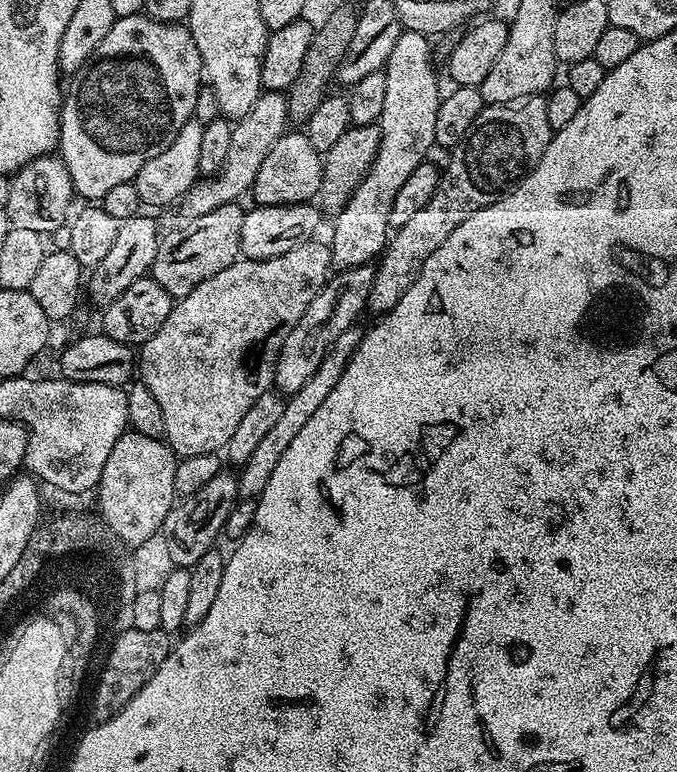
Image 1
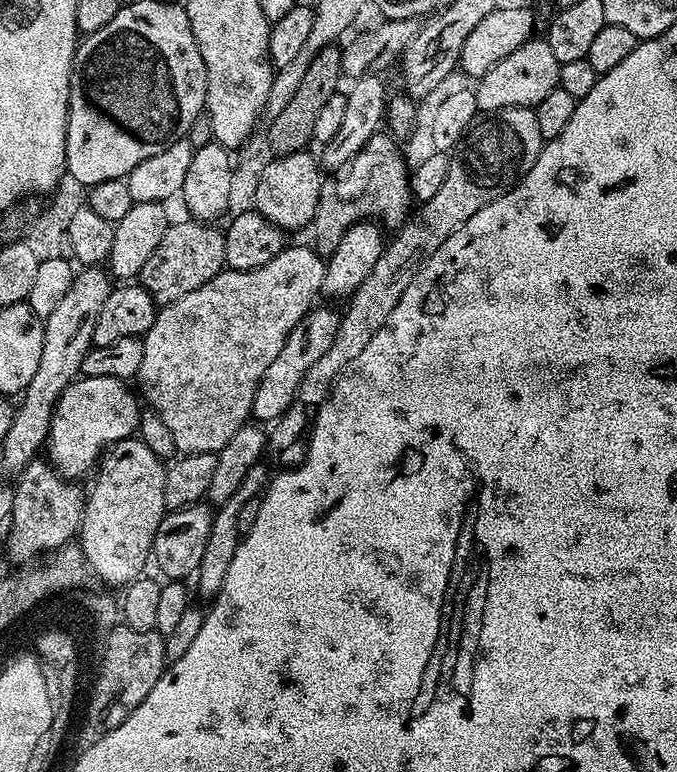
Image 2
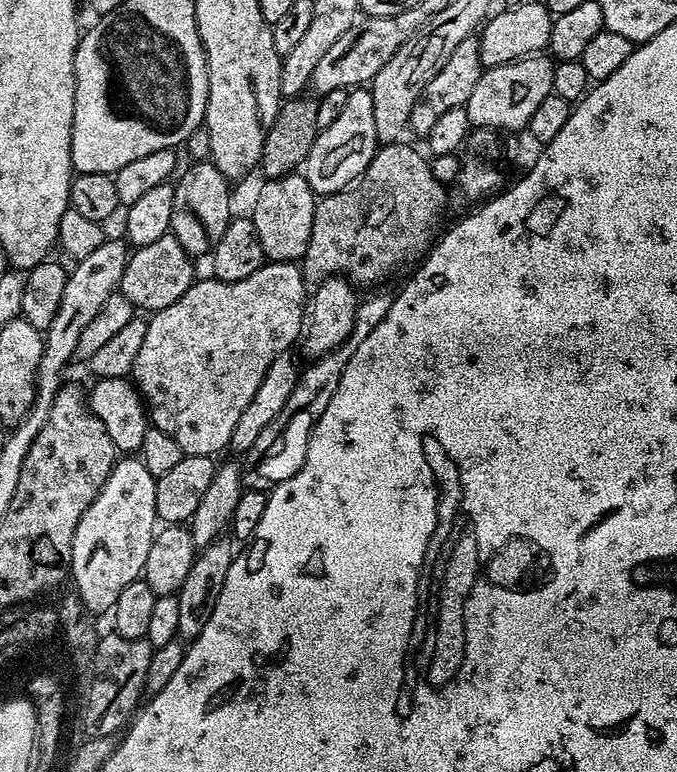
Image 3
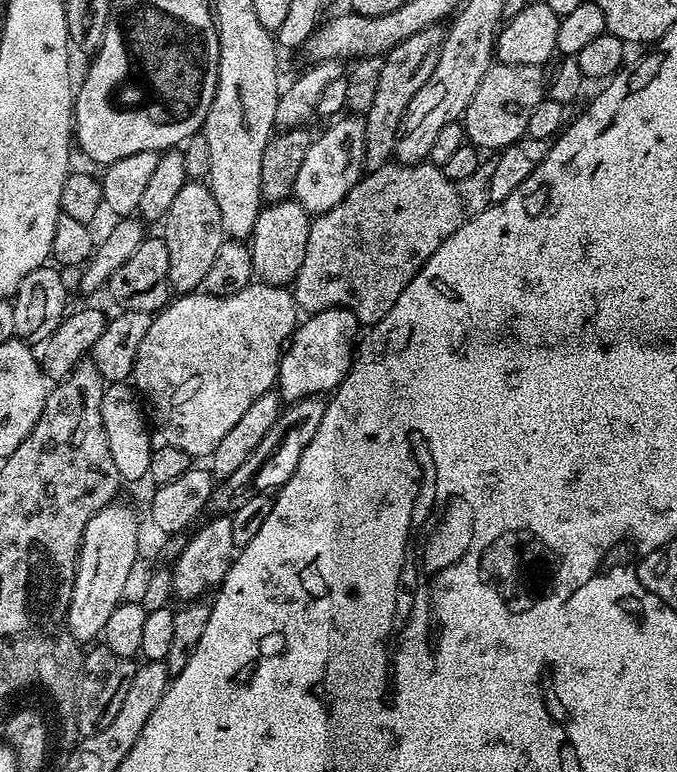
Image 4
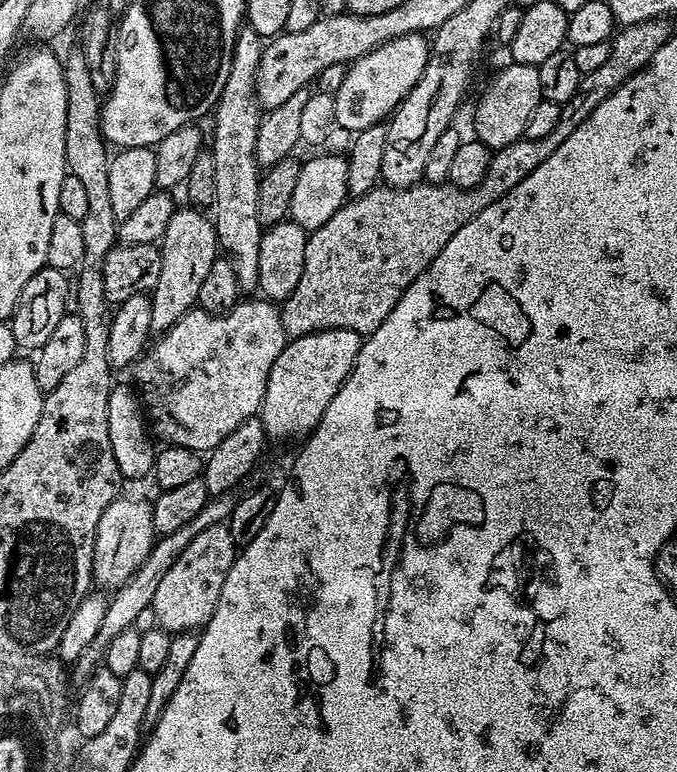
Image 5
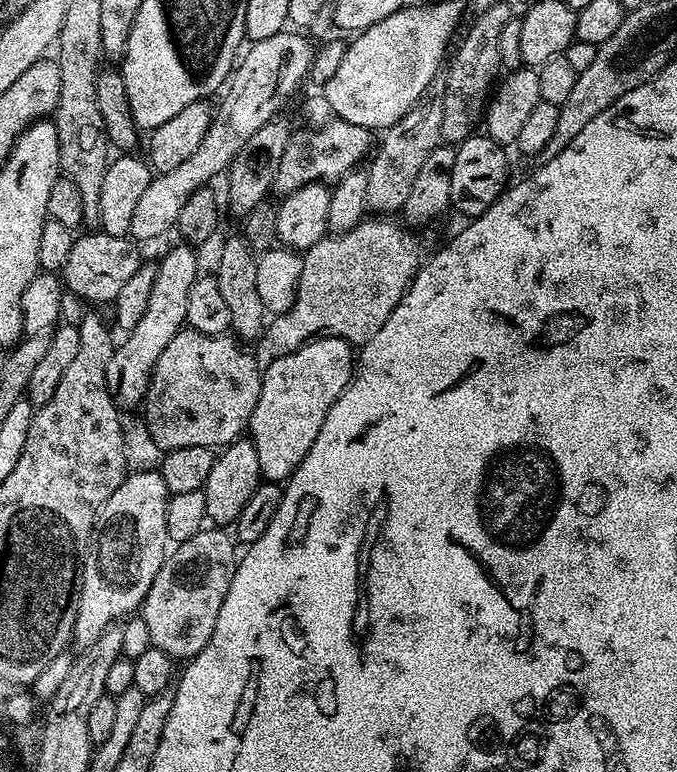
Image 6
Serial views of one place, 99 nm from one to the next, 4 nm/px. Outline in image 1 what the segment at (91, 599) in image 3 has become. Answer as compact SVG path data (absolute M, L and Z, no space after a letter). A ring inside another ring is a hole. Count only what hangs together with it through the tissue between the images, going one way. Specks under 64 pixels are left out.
M128 430L118 438L100 473L98 515L121 545L137 546L164 527L166 514L177 503L174 470L178 457L164 440Z

